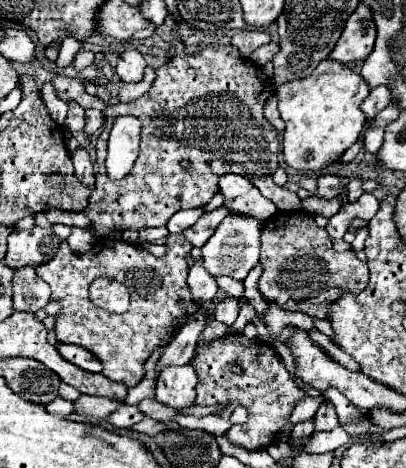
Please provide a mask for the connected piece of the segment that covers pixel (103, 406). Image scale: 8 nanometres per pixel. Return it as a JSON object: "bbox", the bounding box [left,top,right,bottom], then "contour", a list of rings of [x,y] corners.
{"bbox":[74,396,124,420],"contour":[[[80,396],[74,402],[74,410],[78,414],[86,414],[98,420],[108,418],[116,408],[120,408],[124,402],[122,400],[114,400],[114,398],[104,398],[104,396]]]}

